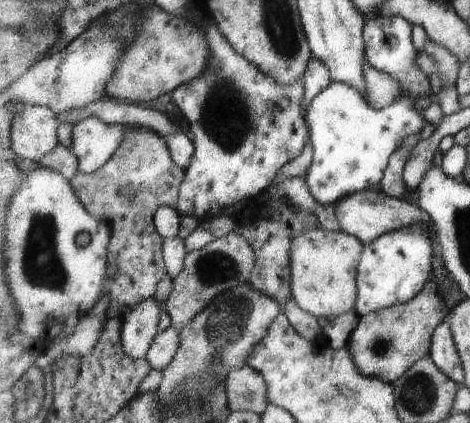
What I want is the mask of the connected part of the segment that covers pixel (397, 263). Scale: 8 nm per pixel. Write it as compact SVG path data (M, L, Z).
M418 223L396 233L386 233L380 239L364 246L364 253L358 267L360 293L356 301L356 310L361 314L371 314L378 309L388 309L402 305L422 295L424 287L433 278L436 245L430 231Z

